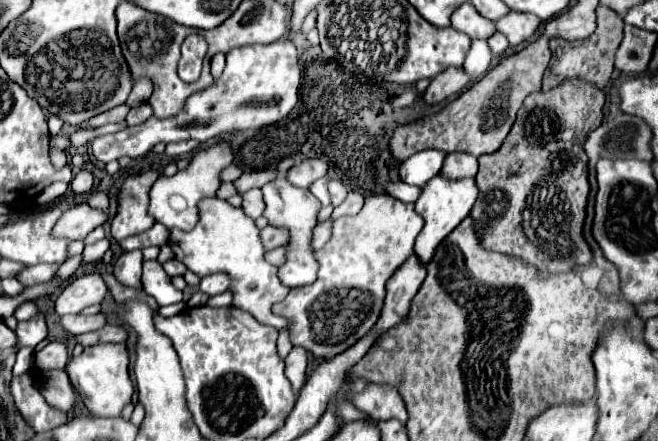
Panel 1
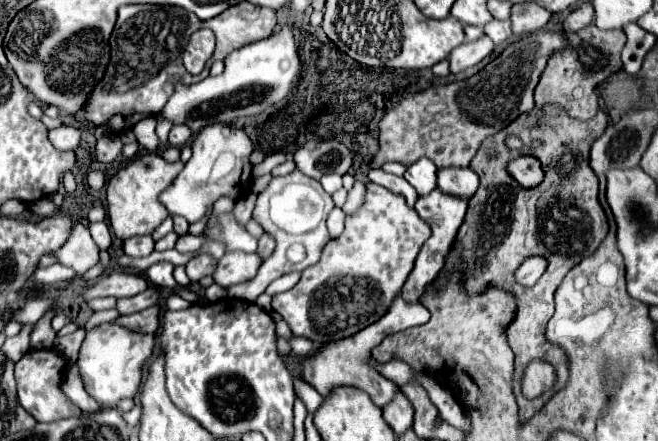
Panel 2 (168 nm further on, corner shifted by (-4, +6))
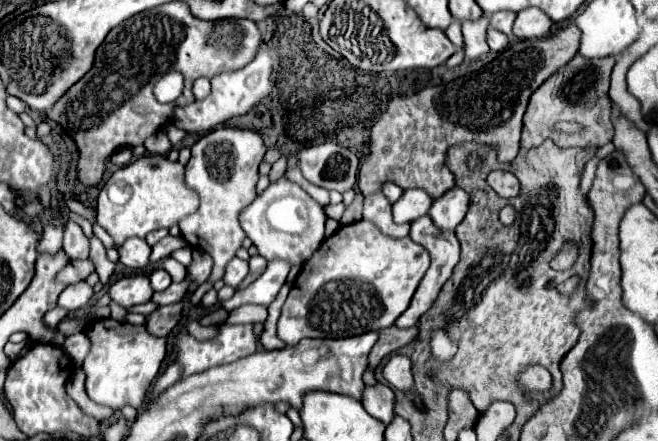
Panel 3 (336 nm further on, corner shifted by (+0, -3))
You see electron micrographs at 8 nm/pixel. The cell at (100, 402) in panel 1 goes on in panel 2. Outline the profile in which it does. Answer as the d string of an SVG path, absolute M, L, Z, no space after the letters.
M101 323L93 327L83 341L77 361L85 391L97 403L101 403L101 407L117 407L121 399L135 397L141 385L143 365L153 355L153 347L155 347L155 335L141 335L117 323Z

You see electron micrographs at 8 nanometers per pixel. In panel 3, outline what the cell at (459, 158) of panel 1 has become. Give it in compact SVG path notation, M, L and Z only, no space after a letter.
M453 186L433 202L433 206L429 208L429 216L439 228L455 230L455 226L465 218L469 204L471 204L469 194L463 188Z

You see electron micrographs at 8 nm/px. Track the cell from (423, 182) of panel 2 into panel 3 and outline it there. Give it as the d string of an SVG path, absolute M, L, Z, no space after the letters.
M409 188L393 204L393 220L413 222L413 220L417 220L429 212L431 202L433 202L433 198L423 188Z

